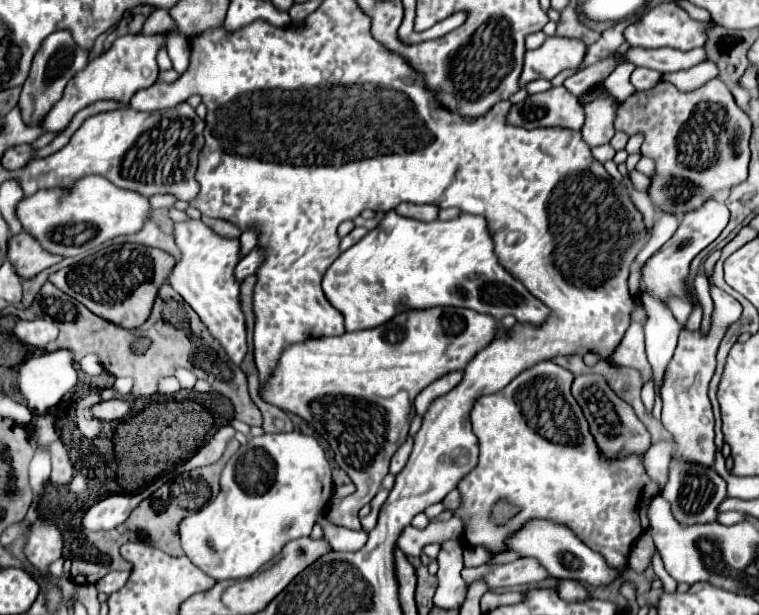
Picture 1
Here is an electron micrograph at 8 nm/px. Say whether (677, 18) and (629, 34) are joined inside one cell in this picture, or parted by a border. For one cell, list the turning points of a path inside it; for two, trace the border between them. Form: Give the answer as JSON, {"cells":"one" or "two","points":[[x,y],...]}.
{"cells":"one","points":[[644,34]]}

